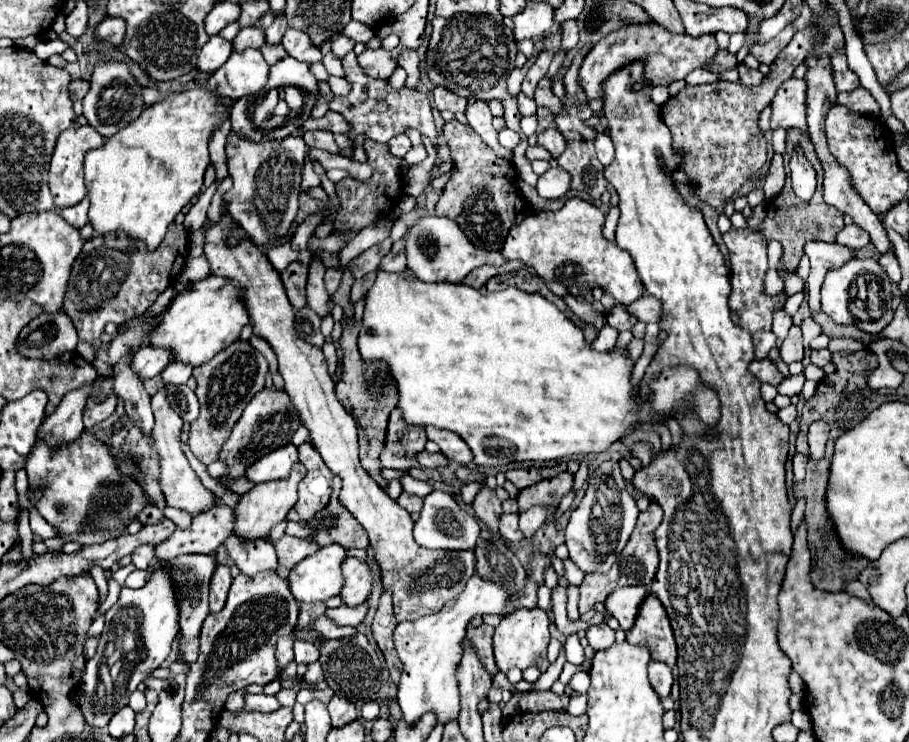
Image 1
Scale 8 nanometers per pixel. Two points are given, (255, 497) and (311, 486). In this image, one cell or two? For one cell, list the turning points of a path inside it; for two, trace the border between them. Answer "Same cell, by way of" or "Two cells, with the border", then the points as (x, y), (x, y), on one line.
Two cells, with the border (286, 519), (288, 512), (295, 508), (295, 505), (298, 503), (298, 486), (307, 474), (307, 468), (299, 461)

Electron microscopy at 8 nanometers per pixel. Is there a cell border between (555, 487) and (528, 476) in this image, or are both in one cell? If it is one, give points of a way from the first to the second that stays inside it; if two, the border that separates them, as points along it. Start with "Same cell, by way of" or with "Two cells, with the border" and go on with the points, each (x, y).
Two cells, with the border (519, 490), (529, 488), (530, 486), (537, 484), (538, 482), (558, 477), (558, 474), (567, 471)

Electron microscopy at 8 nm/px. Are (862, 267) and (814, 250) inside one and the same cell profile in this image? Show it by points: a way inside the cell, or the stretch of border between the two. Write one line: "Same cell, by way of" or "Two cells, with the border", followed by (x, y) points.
Two cells, with the border (822, 311), (822, 284), (824, 283), (825, 277), (828, 275), (828, 272), (841, 268), (842, 266), (844, 266), (844, 264), (850, 263), (857, 257)

